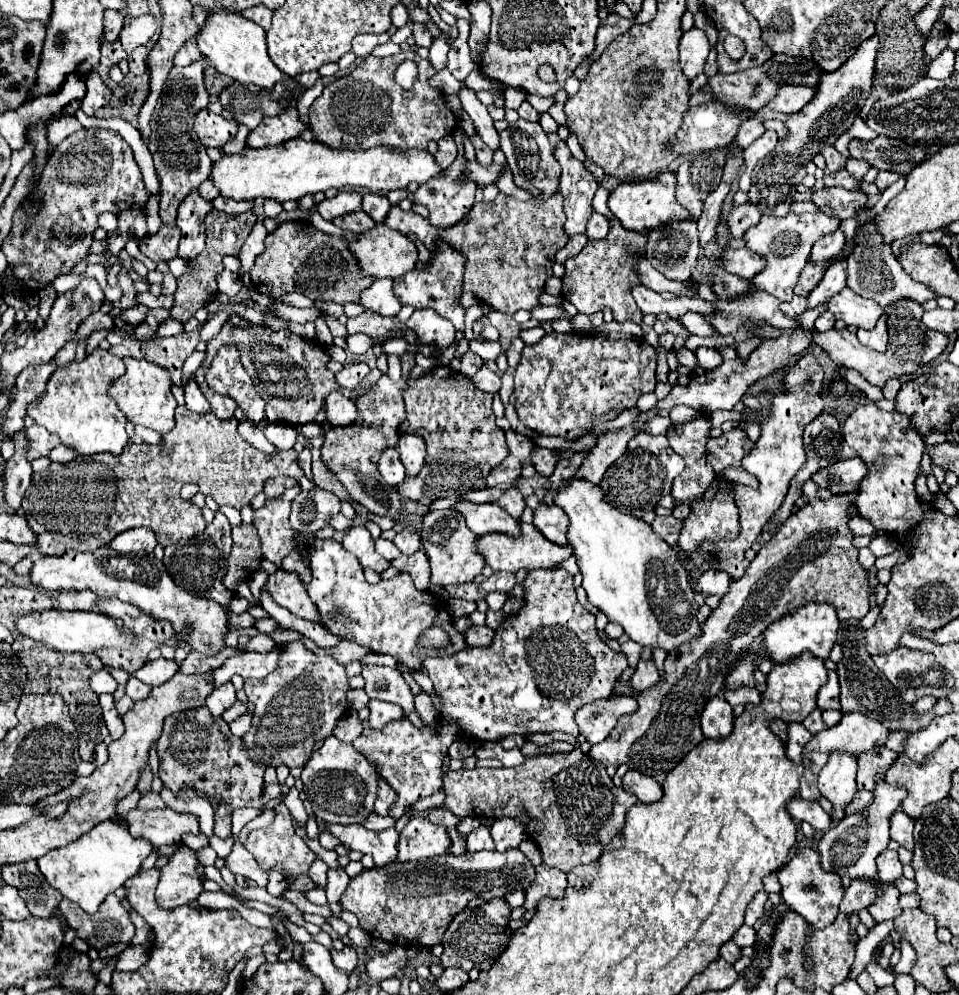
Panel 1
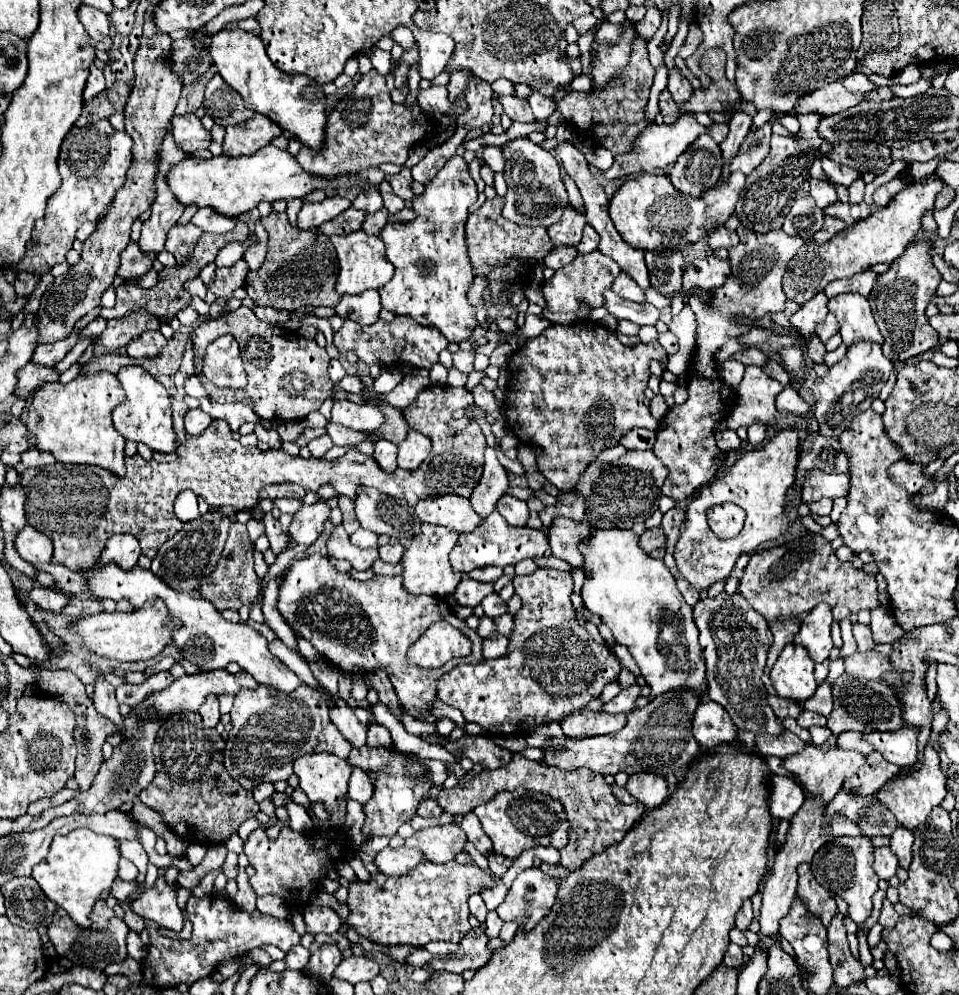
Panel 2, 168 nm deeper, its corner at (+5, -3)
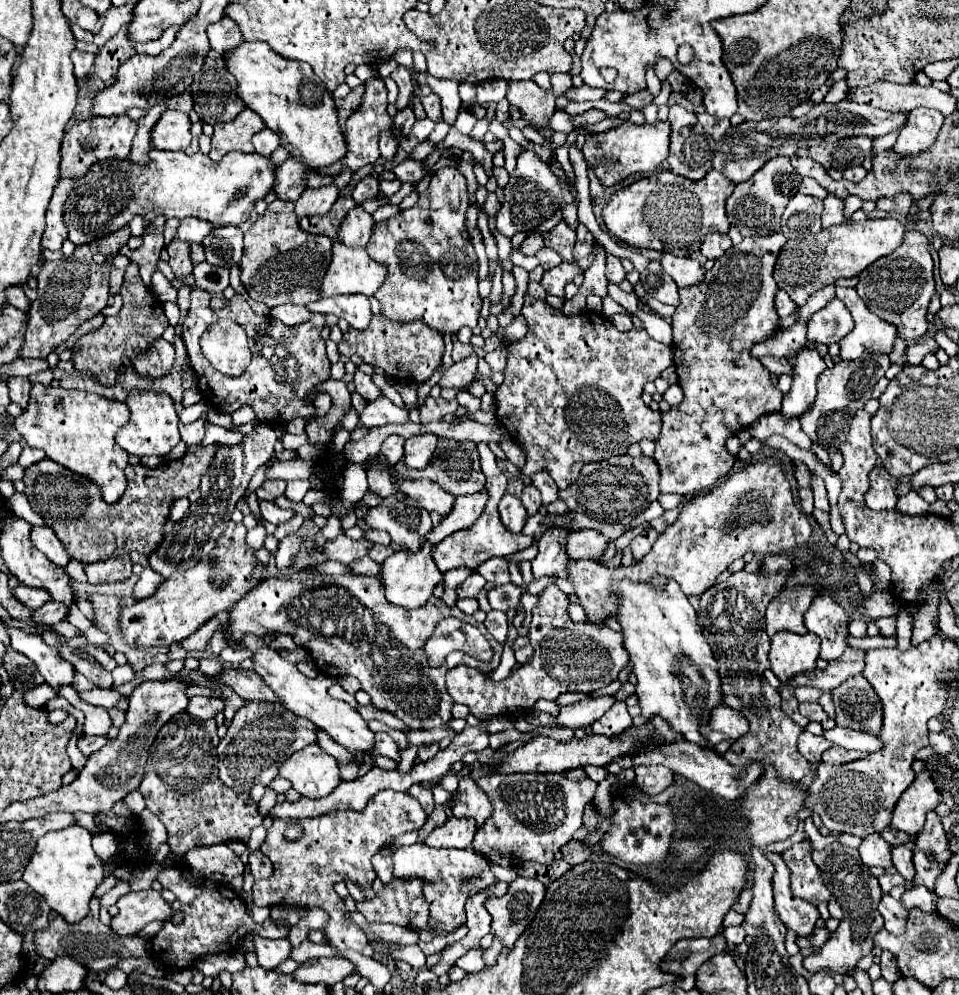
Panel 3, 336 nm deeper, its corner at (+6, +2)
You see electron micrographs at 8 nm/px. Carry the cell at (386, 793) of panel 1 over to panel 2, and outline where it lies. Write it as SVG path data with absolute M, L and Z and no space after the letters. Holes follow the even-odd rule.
M352 767L352 775L350 775L350 781L348 781L348 797L356 799L364 805L372 797L372 793L374 793L374 787L370 785L368 775L362 769Z

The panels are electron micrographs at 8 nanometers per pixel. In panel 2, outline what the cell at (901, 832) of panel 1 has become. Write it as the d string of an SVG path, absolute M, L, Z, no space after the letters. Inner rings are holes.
M898 827L890 837L890 849L898 857L900 867L904 867L904 869L908 869L912 863L912 841L914 841L912 831L908 831L904 827Z

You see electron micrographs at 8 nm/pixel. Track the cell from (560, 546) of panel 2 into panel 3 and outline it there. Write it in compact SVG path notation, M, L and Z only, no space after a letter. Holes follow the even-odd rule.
M573 530L567 538L567 554L569 558L591 558L597 560L607 546L607 538L599 530Z

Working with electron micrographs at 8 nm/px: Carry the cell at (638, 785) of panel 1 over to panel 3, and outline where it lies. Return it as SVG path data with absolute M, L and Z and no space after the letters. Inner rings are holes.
M637 766L635 784L647 794L661 794L673 784L673 774L665 766Z

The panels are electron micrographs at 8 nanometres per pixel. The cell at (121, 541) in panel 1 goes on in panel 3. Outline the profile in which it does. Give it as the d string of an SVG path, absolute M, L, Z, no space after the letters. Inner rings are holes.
M117 554L111 556L103 562L87 564L85 574L91 584L101 584L101 582L121 582L131 576L131 562L127 554Z

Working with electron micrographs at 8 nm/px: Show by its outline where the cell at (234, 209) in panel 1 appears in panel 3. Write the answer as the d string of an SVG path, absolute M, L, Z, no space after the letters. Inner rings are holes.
M189 216L189 218L181 220L181 226L179 226L175 238L183 240L183 242L197 242L197 244L201 244L203 238L213 232L213 228L215 226L211 222L205 222L205 220Z

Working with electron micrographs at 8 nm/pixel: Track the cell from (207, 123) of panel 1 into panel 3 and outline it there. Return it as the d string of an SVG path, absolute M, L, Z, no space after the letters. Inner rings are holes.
M165 110L155 124L153 132L153 148L159 150L185 150L191 140L191 120L185 112L175 112L175 110Z

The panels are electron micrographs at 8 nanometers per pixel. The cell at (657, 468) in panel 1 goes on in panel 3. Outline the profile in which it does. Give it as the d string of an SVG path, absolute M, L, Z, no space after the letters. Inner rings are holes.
M629 454L611 456L601 462L585 464L579 478L565 490L559 490L559 500L567 504L571 512L581 512L593 520L607 524L629 524L641 512L649 508L659 496L659 470L651 456L631 458Z

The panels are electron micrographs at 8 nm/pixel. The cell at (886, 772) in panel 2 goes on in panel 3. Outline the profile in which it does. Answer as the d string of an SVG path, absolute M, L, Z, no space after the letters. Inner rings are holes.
M831 746L825 754L823 754L823 762L827 764L847 764L847 762L855 762L865 758L863 752L855 752L855 750L845 750L839 746Z

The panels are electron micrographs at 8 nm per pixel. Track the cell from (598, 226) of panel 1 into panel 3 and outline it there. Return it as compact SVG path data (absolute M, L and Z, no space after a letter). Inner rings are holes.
M579 224L577 226L577 242L575 242L575 248L573 248L573 258L581 260L583 256L587 256L593 250L593 246L595 246L593 234L583 224Z

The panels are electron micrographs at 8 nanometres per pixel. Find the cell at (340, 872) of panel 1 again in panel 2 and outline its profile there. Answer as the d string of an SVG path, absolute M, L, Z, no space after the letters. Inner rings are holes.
M320 907L316 911L302 911L302 915L306 923L306 933L332 935L340 929L340 917L328 907Z

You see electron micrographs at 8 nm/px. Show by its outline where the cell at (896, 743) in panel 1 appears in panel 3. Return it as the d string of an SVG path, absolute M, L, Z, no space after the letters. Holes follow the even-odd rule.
M801 732L801 736L799 736L799 752L801 752L801 756L805 756L809 762L813 762L813 760L819 760L821 758L821 754L827 750L827 748L831 748L833 746L833 742L829 742L827 738L821 738L821 736L813 736L811 732Z

